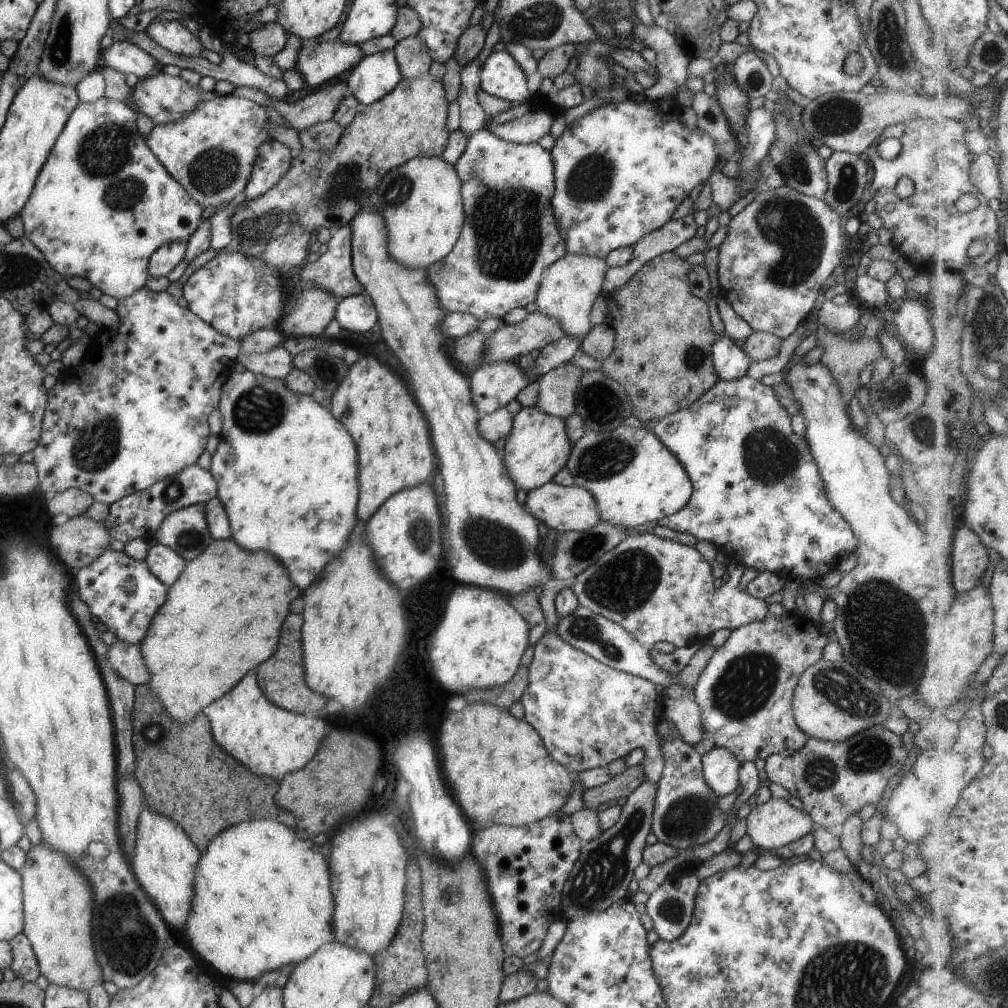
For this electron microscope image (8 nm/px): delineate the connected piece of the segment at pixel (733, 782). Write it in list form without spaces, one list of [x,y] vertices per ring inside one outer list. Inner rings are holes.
[[[714,745],[702,756],[702,760],[704,778],[718,797],[736,790],[740,784],[739,770],[742,763],[731,750]]]

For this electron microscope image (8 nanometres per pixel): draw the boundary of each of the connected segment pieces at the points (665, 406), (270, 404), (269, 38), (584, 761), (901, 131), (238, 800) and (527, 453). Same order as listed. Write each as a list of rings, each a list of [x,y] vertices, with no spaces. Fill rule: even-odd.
[[[674,251],[665,252],[653,258],[646,265],[642,265],[642,268],[624,286],[619,286],[616,290],[604,295],[608,304],[608,311],[604,322],[615,330],[615,345],[610,356],[603,360],[601,370],[609,379],[617,380],[626,389],[633,404],[634,417],[648,424],[656,424],[666,415],[690,406],[719,381],[712,356],[712,347],[717,336],[716,331],[712,329],[708,305],[701,298],[694,296],[689,289],[687,280],[690,278],[691,270],[692,265],[685,258],[679,257]]]
[[[232,371],[222,385],[219,409],[223,426],[210,472],[217,482],[218,498],[230,518],[230,528],[236,528],[232,538],[246,550],[270,550],[290,570],[292,582],[304,590],[318,578],[322,566],[347,545],[358,520],[356,444],[340,420],[314,401],[312,395],[292,392],[284,380],[252,371]]]
[[[277,21],[260,25],[248,33],[249,52],[261,57],[273,57],[286,46],[287,30]]]
[[[554,625],[551,629],[548,629],[539,639],[535,645],[532,660],[527,666],[529,668],[529,681],[526,690],[519,698],[522,701],[525,708],[526,722],[530,722],[534,726],[534,730],[538,730],[538,734],[542,737],[544,746],[548,749],[550,756],[554,758],[556,762],[564,765],[572,775],[576,775],[579,772],[586,769],[593,769],[594,767],[606,767],[610,762],[626,756],[630,751],[636,748],[643,748],[645,756],[642,760],[642,769],[644,770],[644,779],[654,784],[661,779],[663,768],[665,767],[665,760],[661,755],[659,734],[657,733],[656,726],[658,721],[656,720],[656,710],[662,707],[662,696],[656,692],[656,685],[648,679],[636,676],[635,674],[616,670],[605,665],[603,662],[596,660],[593,656],[582,652],[582,650],[574,648],[569,642],[564,642],[562,637],[558,634],[557,626]]]
[[[914,118],[906,122],[887,126],[879,138],[866,150],[864,157],[874,167],[874,179],[868,185],[876,202],[875,212],[882,218],[883,226],[892,233],[891,244],[901,256],[913,265],[919,281],[931,272],[951,270],[959,273],[972,270],[974,265],[986,268],[988,262],[998,258],[1003,245],[1003,217],[995,209],[994,203],[973,183],[971,170],[978,155],[970,152],[966,146],[966,130],[971,127],[954,119],[921,119]],[[896,137],[902,145],[901,152],[893,160],[882,159],[876,147],[886,138]],[[902,188],[912,188],[910,194],[898,194]],[[985,240],[988,250],[977,258],[970,258],[968,250],[972,242]]]
[[[149,684],[136,686],[134,702],[134,750],[136,770],[134,777],[141,784],[144,801],[153,811],[170,817],[181,826],[191,841],[203,853],[209,842],[221,831],[250,819],[276,818],[280,807],[275,801],[280,780],[255,775],[245,764],[228,754],[215,740],[208,717],[200,711],[186,722],[168,717],[166,709],[157,705],[159,698]]]
[[[522,407],[521,410],[513,418],[513,427],[510,434],[507,436],[507,444],[501,452],[503,461],[505,462],[508,474],[514,481],[514,484],[519,488],[531,491],[538,488],[547,482],[553,480],[554,475],[559,473],[567,463],[573,444],[570,442],[566,430],[566,419],[543,413],[538,407]]]

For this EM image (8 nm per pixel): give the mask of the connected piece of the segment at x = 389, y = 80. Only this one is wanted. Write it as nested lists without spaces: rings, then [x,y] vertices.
[[[390,49],[362,57],[346,82],[360,105],[369,105],[384,98],[402,79],[395,50]]]

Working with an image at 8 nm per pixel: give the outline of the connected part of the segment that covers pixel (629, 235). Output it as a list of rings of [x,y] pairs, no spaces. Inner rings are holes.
[[[676,96],[666,97],[651,101],[650,99],[634,99],[627,97],[619,101],[611,101],[594,108],[585,116],[576,118],[568,125],[562,135],[557,138],[554,148],[551,151],[555,166],[555,193],[551,203],[554,216],[557,218],[557,225],[562,240],[565,242],[567,254],[581,254],[595,256],[605,259],[613,250],[620,247],[634,246],[645,234],[660,228],[668,223],[678,205],[688,197],[690,192],[698,184],[706,183],[711,175],[712,169],[717,164],[718,150],[715,140],[700,127],[689,129],[680,121],[682,106]]]

